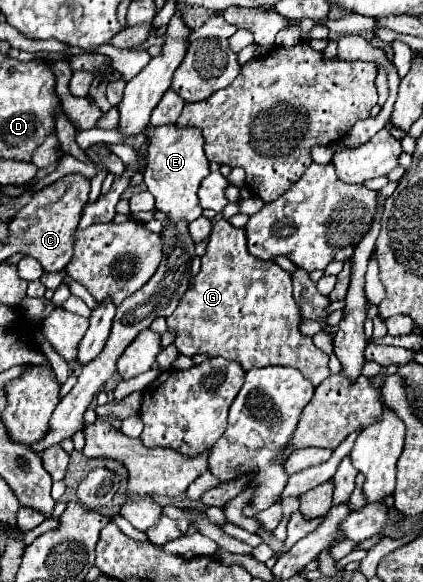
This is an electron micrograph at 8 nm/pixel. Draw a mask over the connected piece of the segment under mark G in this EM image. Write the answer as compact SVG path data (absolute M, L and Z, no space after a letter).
M219 220L213 226L207 254L201 258L201 270L195 276L193 286L183 294L177 310L167 318L167 328L175 332L175 346L179 354L185 356L221 356L227 360L235 360L247 372L251 368L261 366L291 366L301 370L301 374L313 384L319 386L329 376L329 356L321 352L309 336L299 332L301 310L293 298L291 290L291 274L277 266L275 262L257 260L247 252L247 236L243 228L235 228L227 220Z

